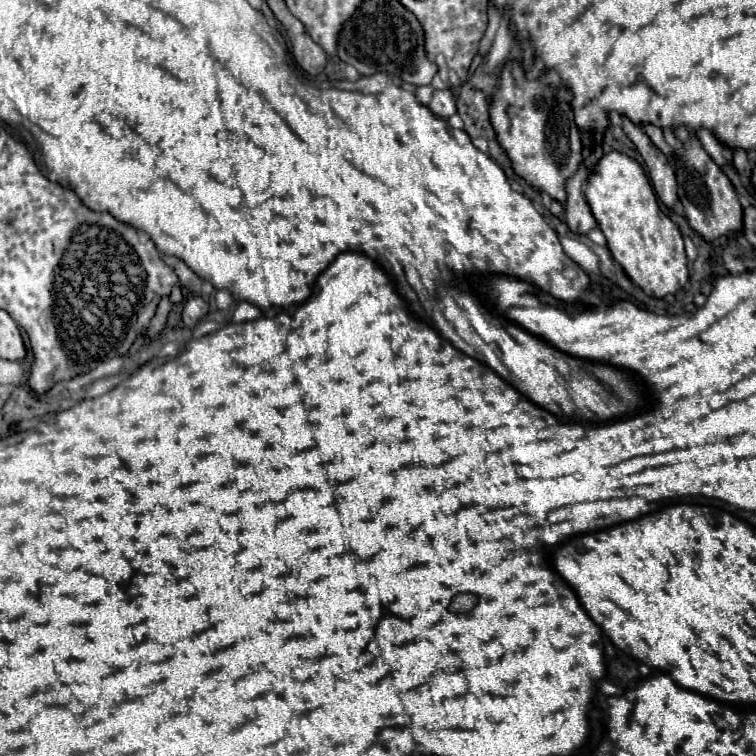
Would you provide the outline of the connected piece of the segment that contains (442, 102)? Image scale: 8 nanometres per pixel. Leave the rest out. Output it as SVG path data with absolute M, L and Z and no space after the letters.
M449 88L445 90L435 90L433 92L433 98L429 102L429 108L435 116L441 116L441 118L449 118L453 116L457 110L455 110L455 98L451 94Z

